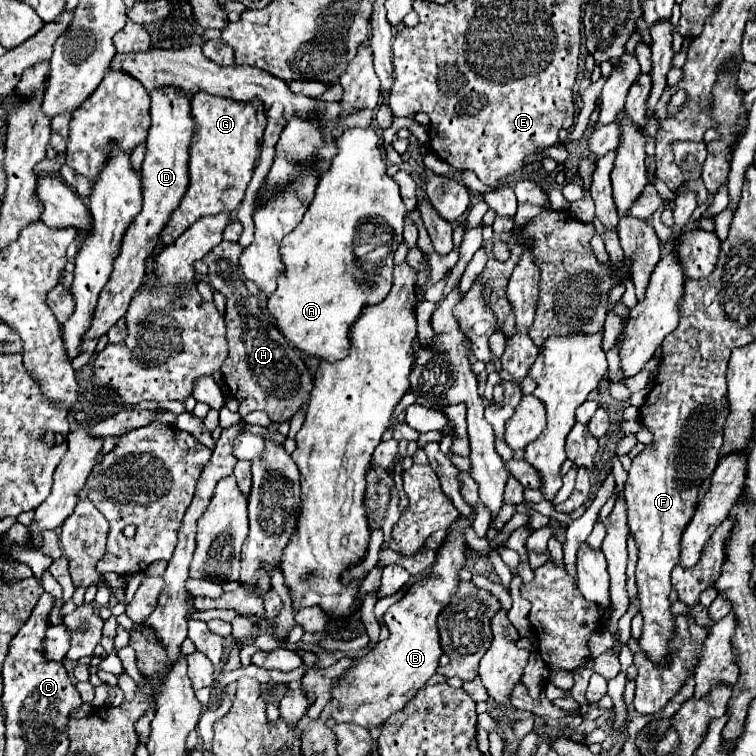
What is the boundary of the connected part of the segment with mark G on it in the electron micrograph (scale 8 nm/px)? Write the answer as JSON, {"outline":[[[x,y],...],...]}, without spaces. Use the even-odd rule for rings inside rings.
{"outline":[[[203,92],[193,96],[191,116],[195,120],[195,130],[189,142],[189,188],[161,232],[161,242],[165,246],[173,244],[199,218],[231,212],[243,200],[259,162],[263,130],[267,124],[265,110],[255,108],[255,104],[255,100],[251,104],[241,104],[237,100],[209,96]]]}

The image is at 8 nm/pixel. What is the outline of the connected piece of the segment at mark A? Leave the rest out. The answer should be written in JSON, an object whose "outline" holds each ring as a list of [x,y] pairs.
{"outline":[[[349,128],[339,138],[335,138],[335,144],[337,154],[333,156],[329,170],[319,178],[317,192],[307,214],[303,216],[301,224],[281,242],[281,258],[285,262],[287,274],[279,278],[277,290],[267,300],[267,308],[277,318],[285,338],[305,354],[327,362],[335,362],[347,354],[349,328],[359,318],[365,304],[377,304],[391,290],[393,254],[389,254],[383,262],[383,272],[375,272],[373,276],[363,272],[355,260],[355,234],[361,226],[361,218],[397,218],[397,234],[403,234],[405,218],[405,206],[397,182],[387,176],[389,162],[379,148],[379,136],[363,128]]]}

